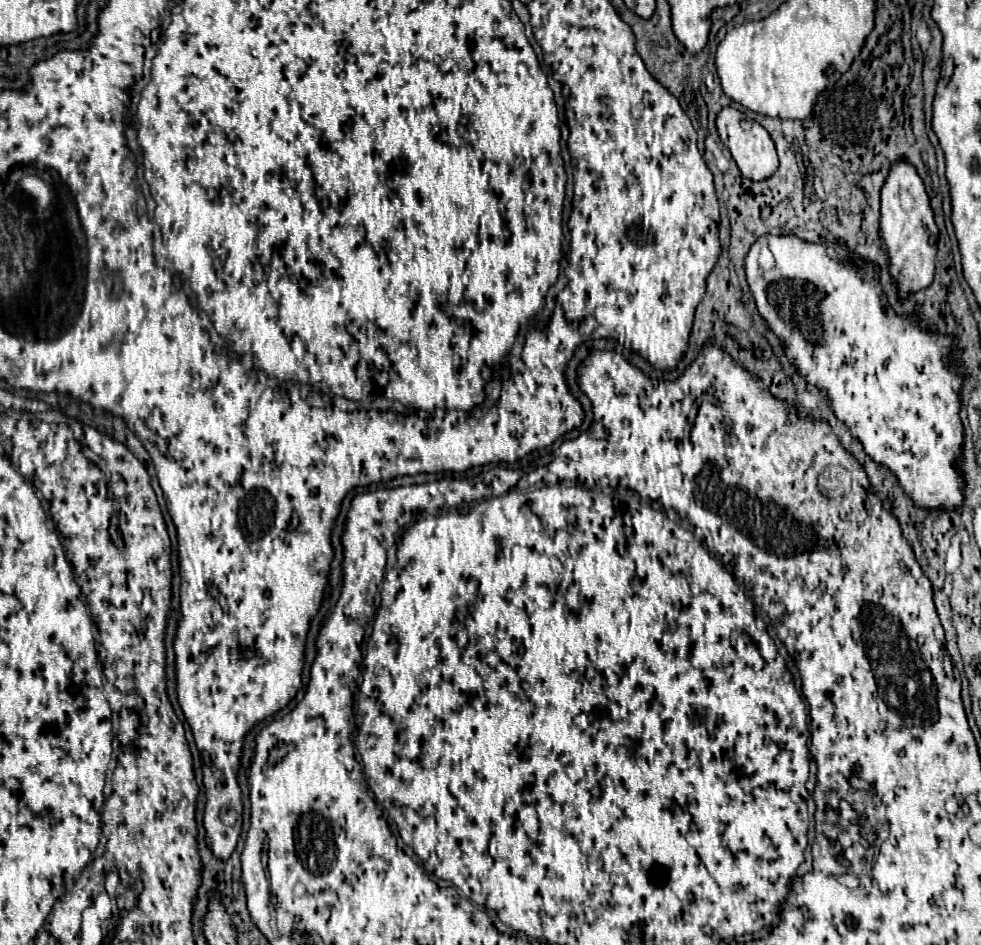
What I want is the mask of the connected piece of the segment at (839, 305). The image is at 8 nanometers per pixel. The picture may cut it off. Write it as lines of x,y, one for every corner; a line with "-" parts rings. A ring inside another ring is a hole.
766,235
762,239
758,239
748,255
746,255
746,263
744,263
744,269
746,269
746,279
748,279
748,285
750,285
750,291
756,299
756,307
760,311
760,315
764,317
764,321
770,325
770,329
786,343
786,355
794,361
794,365
798,367
800,375
806,377
808,383
824,389
828,393
828,399
830,399
830,407
834,409
836,417
840,421
844,421
850,429
850,433
862,441
864,445
864,451
868,453
868,457
872,457
876,463
882,463
886,465
898,479
898,483
902,485
902,489
906,491
908,497
914,499
916,505
920,507
930,507
930,509
954,509
962,503
962,493
960,493
960,487
962,487
962,477
960,473
956,471
956,459
960,457
960,449
962,449
962,425
960,425
960,419
958,419
958,407
960,407
960,387
962,387
962,381
956,373
950,373
948,367
946,367
946,355
950,351
950,347
956,343
956,339
952,337
944,337
944,335
938,335
938,333
928,333
928,331
922,331
918,325
916,325
916,317
898,317
898,315
890,315
886,309
882,309
882,305
878,303
878,293
870,291
870,283
864,283
860,281
860,275
858,275
858,269
854,263
848,263
848,265
842,265
834,259
828,257
826,253
826,245
824,243
806,243
798,237
792,237
792,235
786,235
786,237
774,237
774,235
-
762,247
768,247
772,251
772,257
774,257
774,267
772,269
764,269
760,267
760,251

